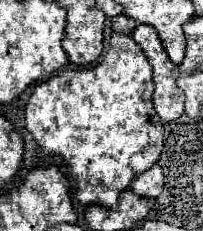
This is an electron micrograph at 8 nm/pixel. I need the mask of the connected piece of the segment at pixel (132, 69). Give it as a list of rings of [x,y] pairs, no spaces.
[[[113,32],[111,40],[109,40],[109,48],[105,52],[105,57],[93,66],[93,68],[87,68],[87,70],[65,70],[65,72],[59,72],[55,76],[51,76],[49,80],[41,82],[27,106],[25,106],[25,124],[27,124],[27,130],[33,134],[35,142],[51,156],[59,158],[67,170],[69,170],[69,176],[71,180],[75,182],[75,198],[83,204],[99,204],[99,206],[105,206],[105,208],[113,208],[117,206],[117,198],[123,190],[127,190],[131,186],[131,182],[143,174],[145,170],[149,170],[161,156],[161,150],[163,150],[163,122],[161,118],[155,114],[155,108],[153,108],[153,80],[151,80],[151,64],[147,60],[147,56],[143,54],[143,50],[135,44],[135,40],[129,36],[129,34],[119,34],[119,32]]]

